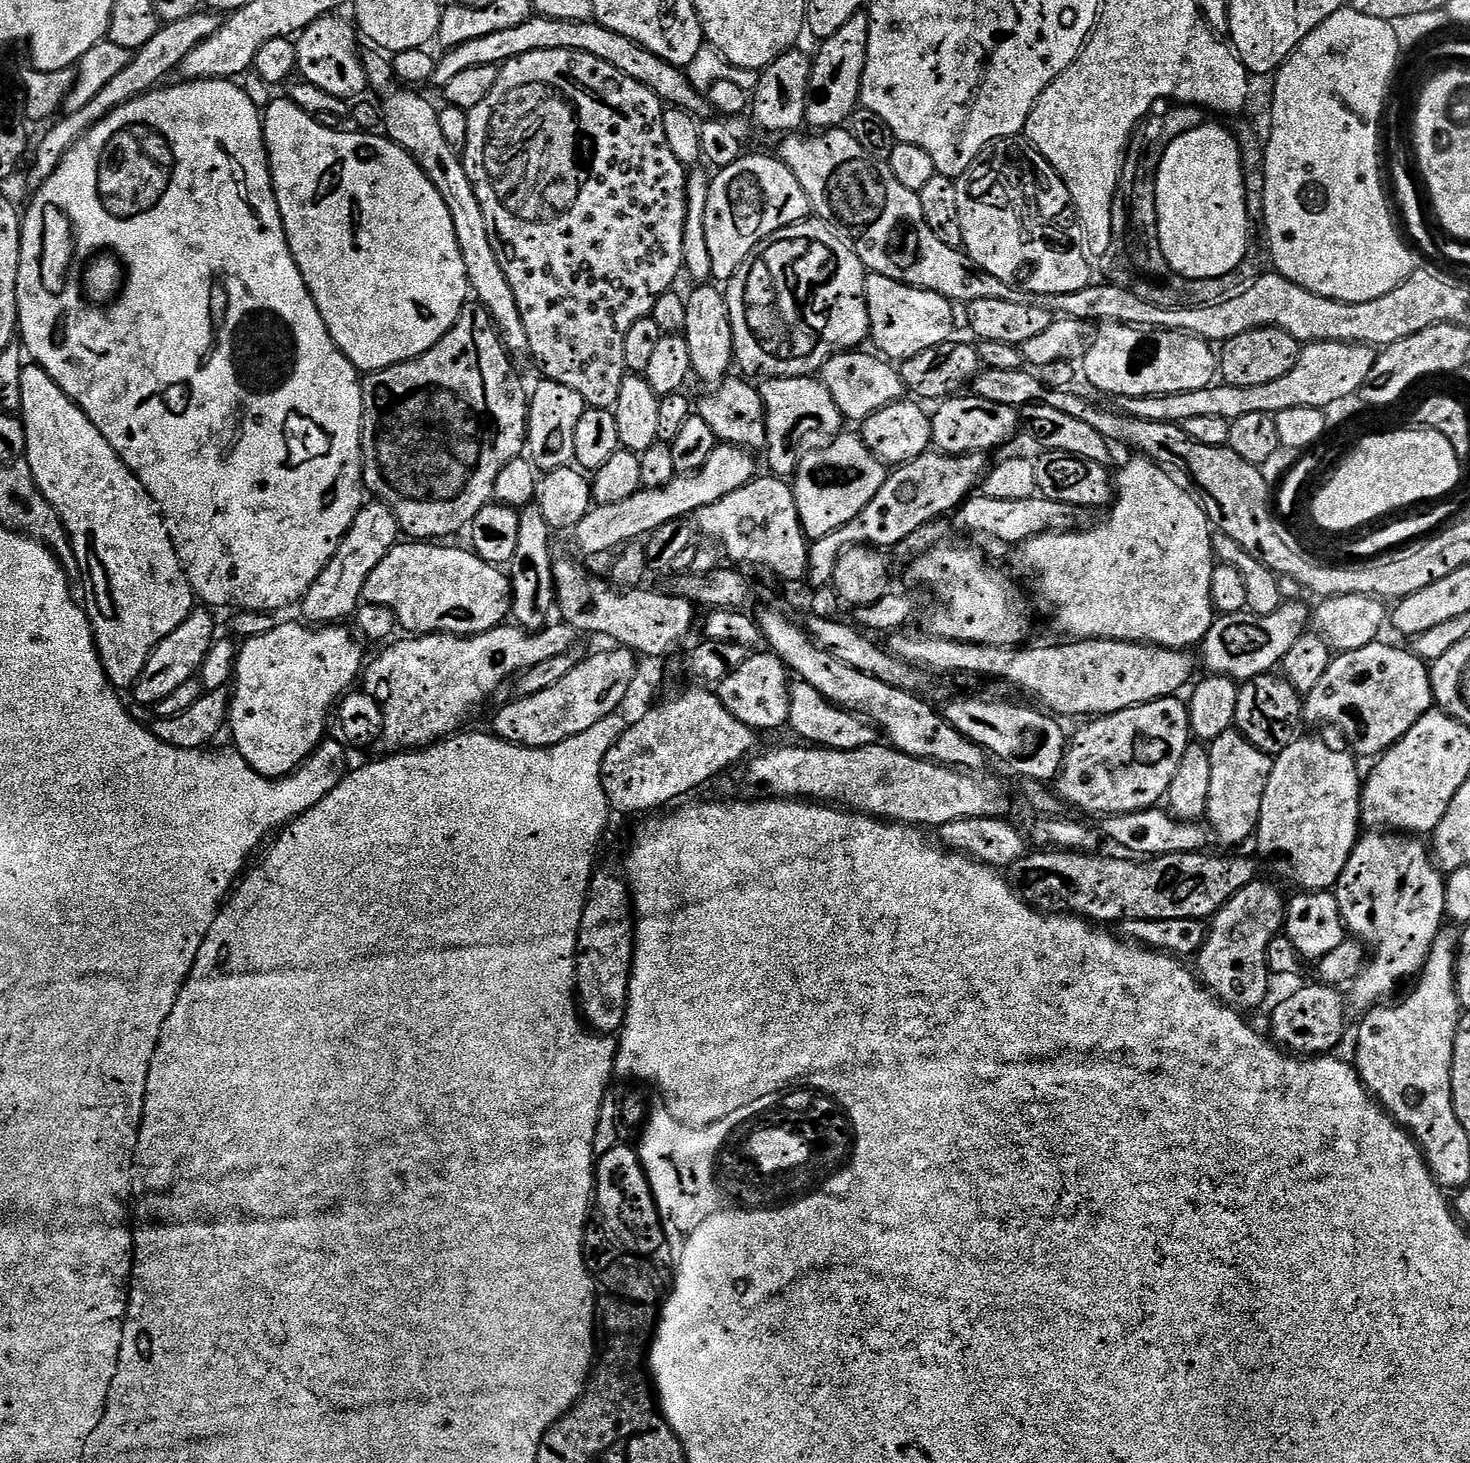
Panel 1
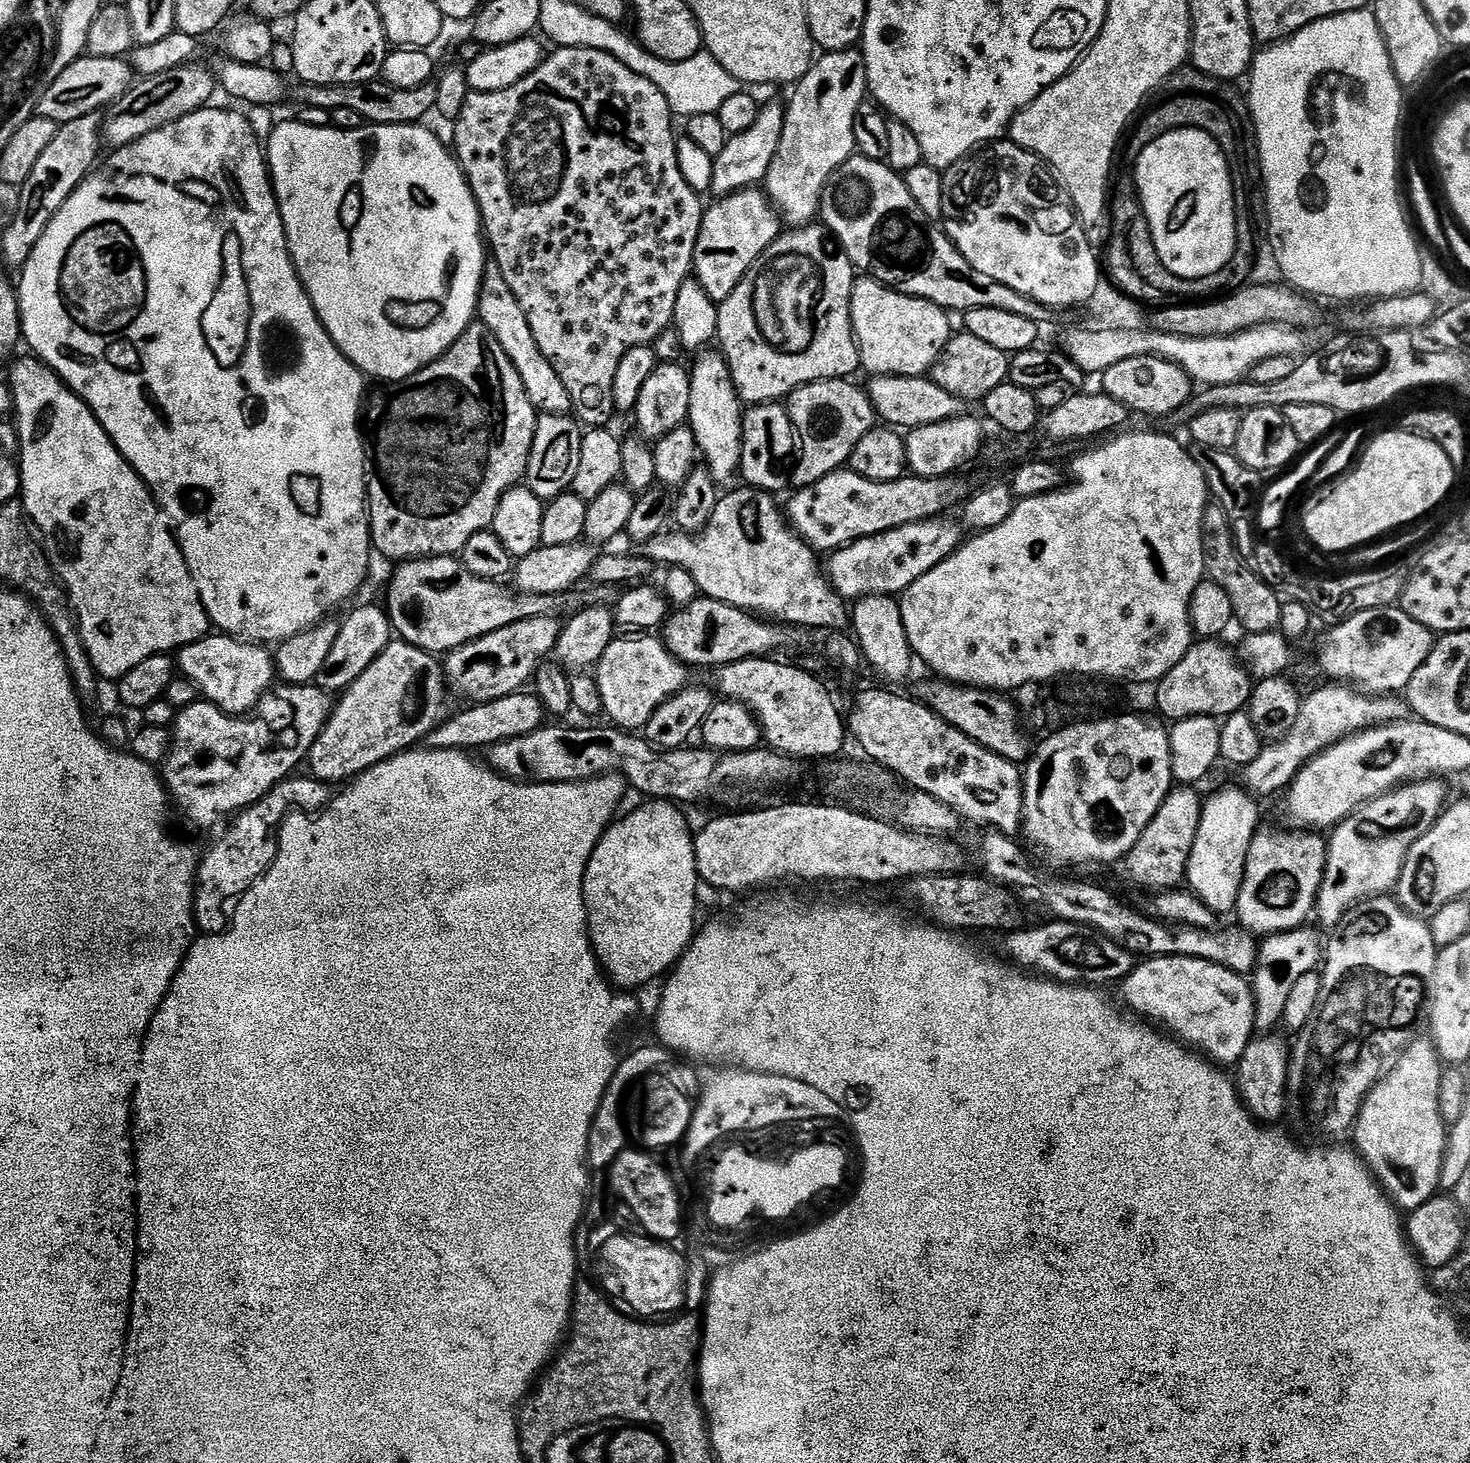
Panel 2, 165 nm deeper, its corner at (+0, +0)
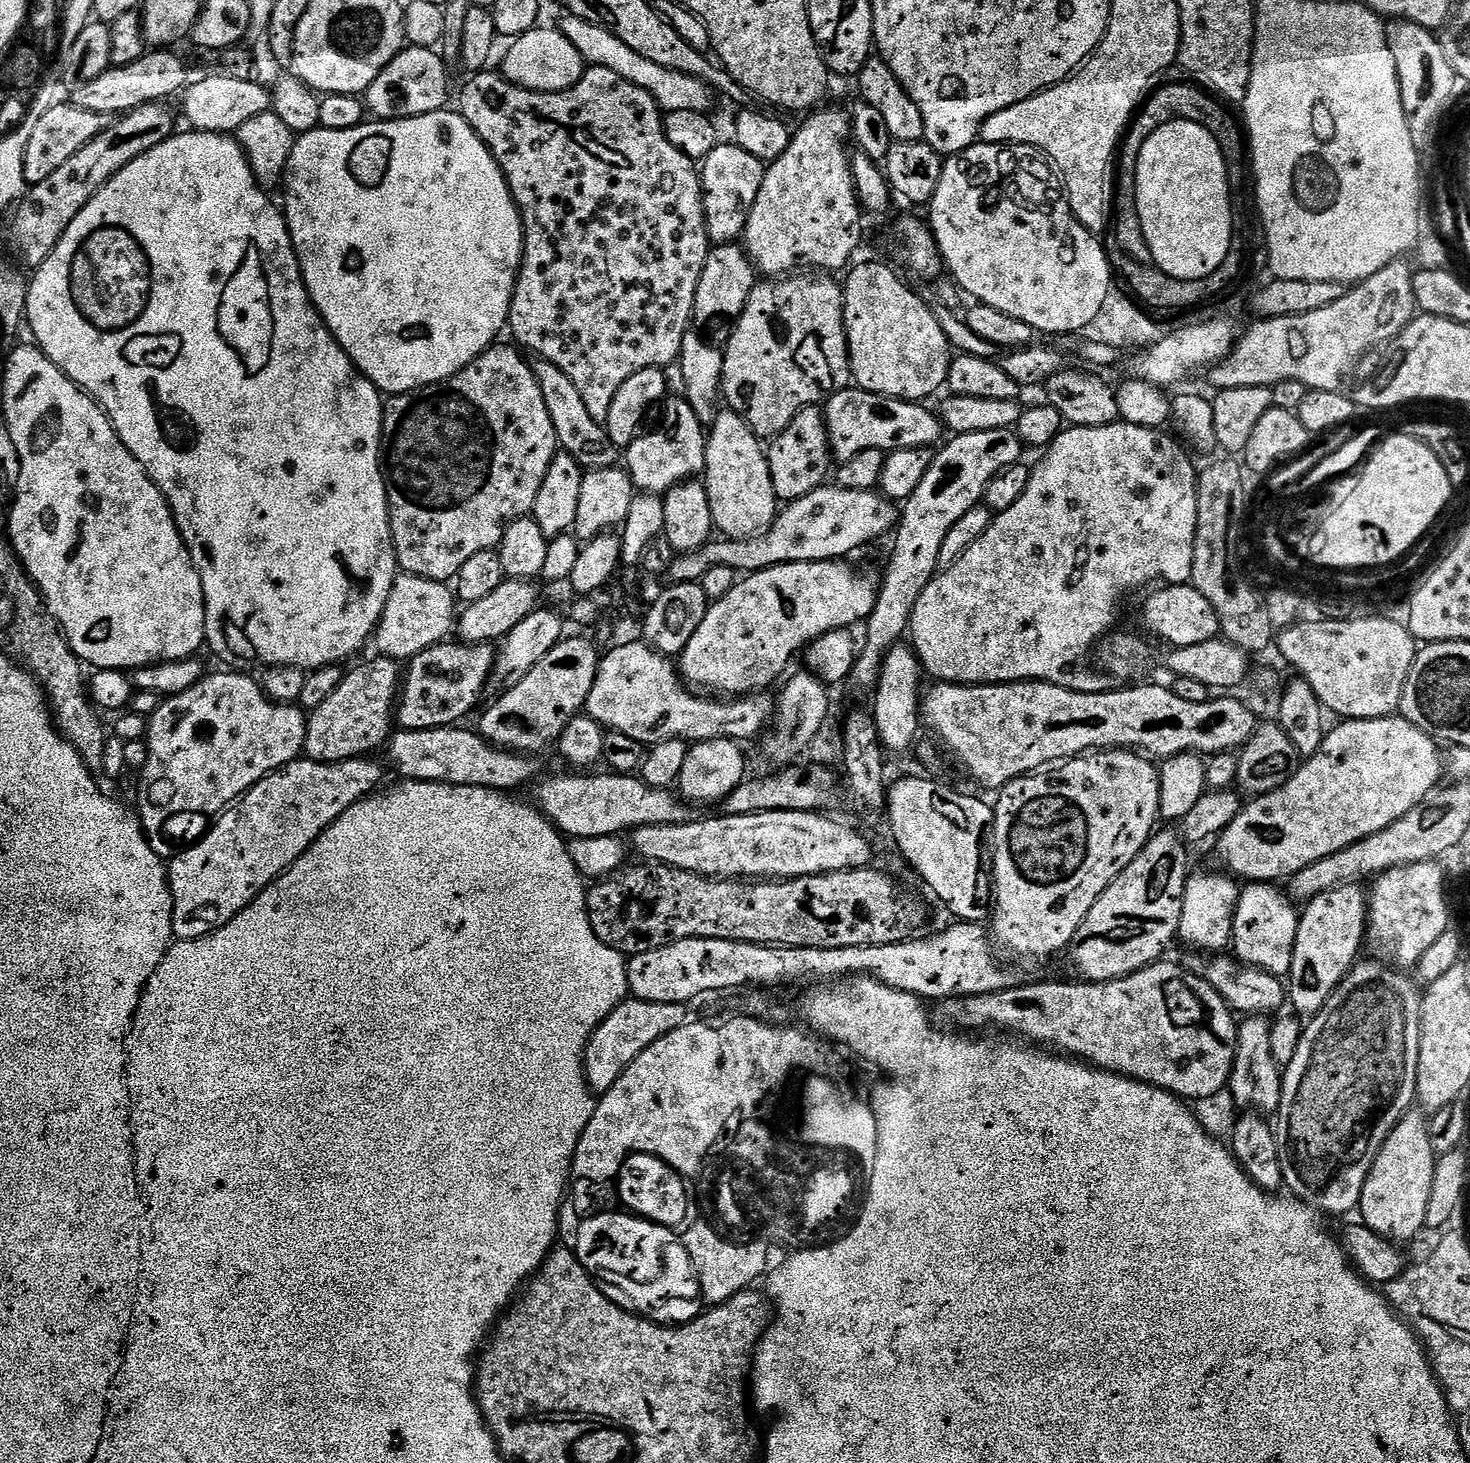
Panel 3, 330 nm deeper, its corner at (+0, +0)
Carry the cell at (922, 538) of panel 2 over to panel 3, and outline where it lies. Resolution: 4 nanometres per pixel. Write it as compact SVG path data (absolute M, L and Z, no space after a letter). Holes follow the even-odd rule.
M815 560L814 562L790 562L789 564L775 564L769 568L763 568L757 572L749 572L743 578L737 579L733 588L722 597L721 600L711 601L708 605L706 618L702 618L702 626L694 630L694 638L686 642L684 651L678 657L678 671L685 681L693 689L703 690L708 694L723 694L728 698L739 698L745 694L756 694L761 690L768 690L768 687L775 682L776 676L783 677L789 671L788 663L795 658L796 652L801 653L813 640L819 636L825 636L827 632L833 632L835 628L851 629L852 624L867 621L868 615L874 610L876 599L880 593L881 577L872 572L863 572L860 568L851 568L848 562L838 560Z

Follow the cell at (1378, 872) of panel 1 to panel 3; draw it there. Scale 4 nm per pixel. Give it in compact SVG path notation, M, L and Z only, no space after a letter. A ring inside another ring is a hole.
M1361 959L1353 964L1352 968L1340 980L1340 985L1332 991L1330 998L1322 1006L1322 1010L1303 1025L1298 1042L1298 1051L1282 1072L1284 1077L1282 1098L1280 1099L1279 1110L1274 1113L1277 1156L1281 1162L1283 1187L1287 1190L1289 1188L1292 1191L1289 1193L1295 1199L1304 1201L1305 1204L1315 1208L1317 1212L1327 1214L1329 1217L1331 1217L1330 1215L1344 1216L1347 1212L1355 1213L1359 1209L1362 1186L1366 1182L1368 1172L1372 1169L1372 1161L1369 1159L1370 1153L1374 1146L1381 1143L1382 1134L1392 1129L1404 1117L1405 1112L1413 1107L1414 1101L1417 1099L1416 1067L1418 1066L1418 1050L1420 1049L1421 989L1416 989L1417 981L1415 979L1412 981L1408 974L1403 971L1393 970L1387 963L1381 962L1379 959L1369 959Z

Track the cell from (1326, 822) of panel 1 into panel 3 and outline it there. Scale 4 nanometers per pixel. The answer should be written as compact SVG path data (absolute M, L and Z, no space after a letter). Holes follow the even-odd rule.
M1252 882L1241 891L1232 923L1231 947L1237 960L1284 978L1287 977L1294 958L1294 942L1300 918L1297 905L1287 891L1280 889L1279 892L1276 888L1279 887L1272 882Z

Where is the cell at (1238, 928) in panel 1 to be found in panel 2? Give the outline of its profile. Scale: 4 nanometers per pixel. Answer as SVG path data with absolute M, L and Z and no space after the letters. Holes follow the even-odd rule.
M1154 956L1137 963L1119 988L1124 995L1123 1007L1129 1013L1159 1026L1179 1043L1199 1050L1220 1066L1236 1066L1257 1031L1251 983L1241 973L1214 962Z

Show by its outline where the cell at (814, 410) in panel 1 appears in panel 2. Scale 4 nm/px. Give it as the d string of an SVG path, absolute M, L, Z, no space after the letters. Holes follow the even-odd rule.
M848 378L815 380L812 384L795 388L787 397L786 407L802 449L802 455L792 469L790 484L793 489L805 488L826 478L826 474L841 471L851 461L854 446L858 446L858 442L877 427L878 417L867 391L852 382Z

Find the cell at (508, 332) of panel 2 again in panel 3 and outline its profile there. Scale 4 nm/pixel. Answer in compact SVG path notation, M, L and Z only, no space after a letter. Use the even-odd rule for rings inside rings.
M537 359L534 364L536 381L542 390L542 398L546 398L546 410L550 410L550 422L554 422L556 443L563 451L569 452L581 468L610 468L617 463L617 449L608 441L605 425L594 422L590 418L590 410L586 410L586 402L582 402L582 394L549 360Z

